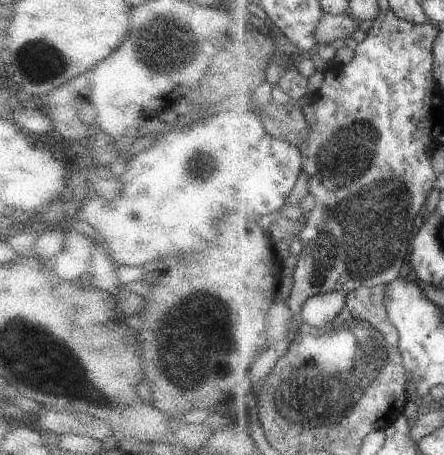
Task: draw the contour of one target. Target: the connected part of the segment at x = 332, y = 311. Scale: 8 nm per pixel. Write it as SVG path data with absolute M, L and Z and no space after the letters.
M337 290L310 298L303 307L304 322L319 328L329 326L346 309L349 295L345 290Z

